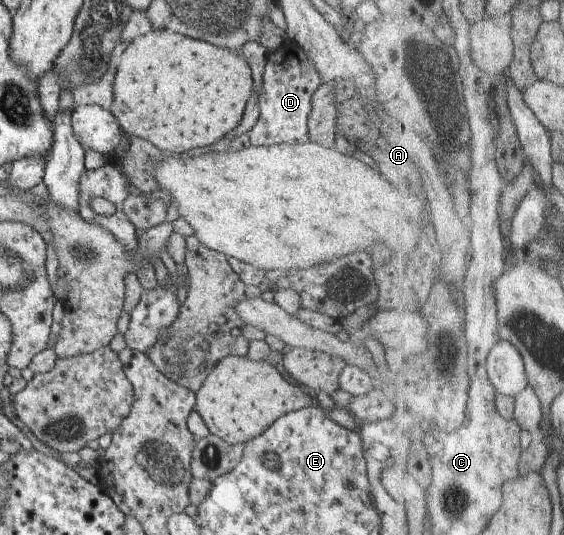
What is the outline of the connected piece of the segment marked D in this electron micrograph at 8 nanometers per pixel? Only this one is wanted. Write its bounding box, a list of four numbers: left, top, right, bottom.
[249,39,323,146]

